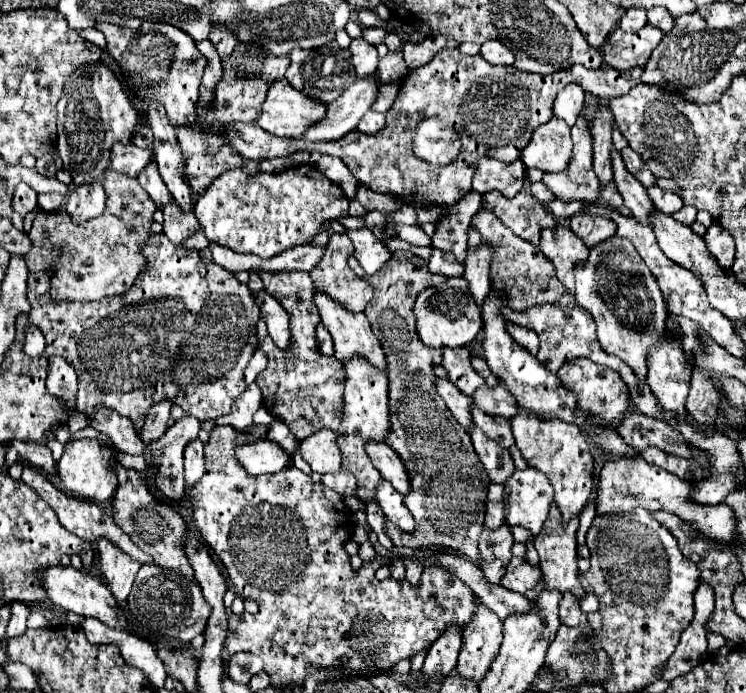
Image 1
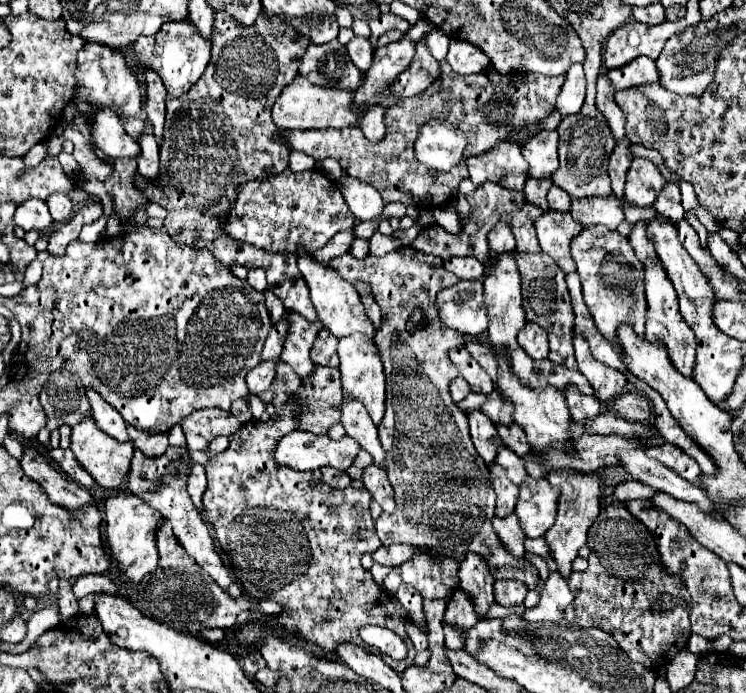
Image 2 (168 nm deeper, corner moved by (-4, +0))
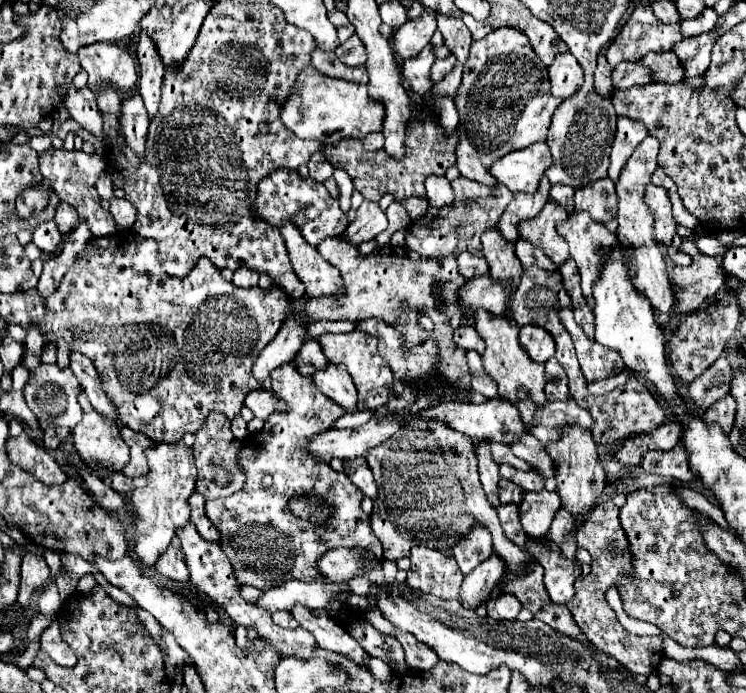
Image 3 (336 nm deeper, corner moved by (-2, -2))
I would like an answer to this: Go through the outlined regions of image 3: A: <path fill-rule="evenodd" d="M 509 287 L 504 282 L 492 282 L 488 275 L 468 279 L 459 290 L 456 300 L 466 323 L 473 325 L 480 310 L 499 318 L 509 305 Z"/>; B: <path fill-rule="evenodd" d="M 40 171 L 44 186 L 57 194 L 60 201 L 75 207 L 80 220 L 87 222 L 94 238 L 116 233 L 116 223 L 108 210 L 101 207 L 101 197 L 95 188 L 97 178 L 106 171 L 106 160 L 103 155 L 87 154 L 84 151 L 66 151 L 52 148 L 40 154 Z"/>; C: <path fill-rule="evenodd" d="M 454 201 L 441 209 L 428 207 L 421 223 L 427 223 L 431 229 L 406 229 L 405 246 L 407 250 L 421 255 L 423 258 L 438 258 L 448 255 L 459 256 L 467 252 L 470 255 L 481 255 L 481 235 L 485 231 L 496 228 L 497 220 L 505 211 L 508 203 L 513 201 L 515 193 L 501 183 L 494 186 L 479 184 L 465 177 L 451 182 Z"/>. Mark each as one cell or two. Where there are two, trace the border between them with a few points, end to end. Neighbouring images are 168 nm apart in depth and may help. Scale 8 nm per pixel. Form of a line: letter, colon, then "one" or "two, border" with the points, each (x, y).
A: one
B: one
C: one

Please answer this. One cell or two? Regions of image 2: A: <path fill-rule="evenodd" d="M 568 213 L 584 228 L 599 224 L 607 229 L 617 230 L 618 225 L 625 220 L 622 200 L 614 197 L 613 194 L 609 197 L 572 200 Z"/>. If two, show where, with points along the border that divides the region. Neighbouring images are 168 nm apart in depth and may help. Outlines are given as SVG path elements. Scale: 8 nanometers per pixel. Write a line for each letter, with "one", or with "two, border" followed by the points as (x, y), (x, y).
A: one

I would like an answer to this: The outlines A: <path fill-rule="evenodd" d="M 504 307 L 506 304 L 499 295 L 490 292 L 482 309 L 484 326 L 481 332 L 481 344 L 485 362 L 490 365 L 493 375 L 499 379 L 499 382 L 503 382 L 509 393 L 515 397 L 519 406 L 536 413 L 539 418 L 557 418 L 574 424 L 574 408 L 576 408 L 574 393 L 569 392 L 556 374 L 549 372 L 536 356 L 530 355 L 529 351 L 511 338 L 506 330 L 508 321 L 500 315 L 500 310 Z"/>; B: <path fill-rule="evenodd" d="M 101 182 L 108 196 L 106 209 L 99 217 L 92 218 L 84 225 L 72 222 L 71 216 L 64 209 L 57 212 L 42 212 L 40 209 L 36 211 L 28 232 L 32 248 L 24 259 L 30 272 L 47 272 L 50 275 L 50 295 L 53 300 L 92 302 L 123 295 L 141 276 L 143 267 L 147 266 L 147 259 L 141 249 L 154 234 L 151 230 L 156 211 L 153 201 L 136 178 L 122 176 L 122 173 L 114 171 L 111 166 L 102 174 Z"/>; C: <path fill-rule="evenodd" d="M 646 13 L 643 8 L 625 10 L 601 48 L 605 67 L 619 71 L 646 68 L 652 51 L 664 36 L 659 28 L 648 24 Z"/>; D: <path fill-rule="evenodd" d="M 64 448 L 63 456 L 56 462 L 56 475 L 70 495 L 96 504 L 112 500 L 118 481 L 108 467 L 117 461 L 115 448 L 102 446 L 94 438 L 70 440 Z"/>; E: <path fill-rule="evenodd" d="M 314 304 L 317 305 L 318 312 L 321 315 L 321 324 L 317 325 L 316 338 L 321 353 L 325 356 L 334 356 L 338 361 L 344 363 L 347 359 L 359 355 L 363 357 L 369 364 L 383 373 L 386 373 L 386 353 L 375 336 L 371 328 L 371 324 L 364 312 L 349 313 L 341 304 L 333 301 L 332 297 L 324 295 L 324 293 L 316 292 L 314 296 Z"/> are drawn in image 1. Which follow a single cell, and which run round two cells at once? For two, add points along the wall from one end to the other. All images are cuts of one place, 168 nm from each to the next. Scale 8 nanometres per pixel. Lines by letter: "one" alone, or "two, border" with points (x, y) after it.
A: one
B: one
C: two, border (648, 24), (645, 24), (636, 31), (625, 31), (618, 26)
D: one
E: two, border (322, 323), (332, 338), (334, 355)

